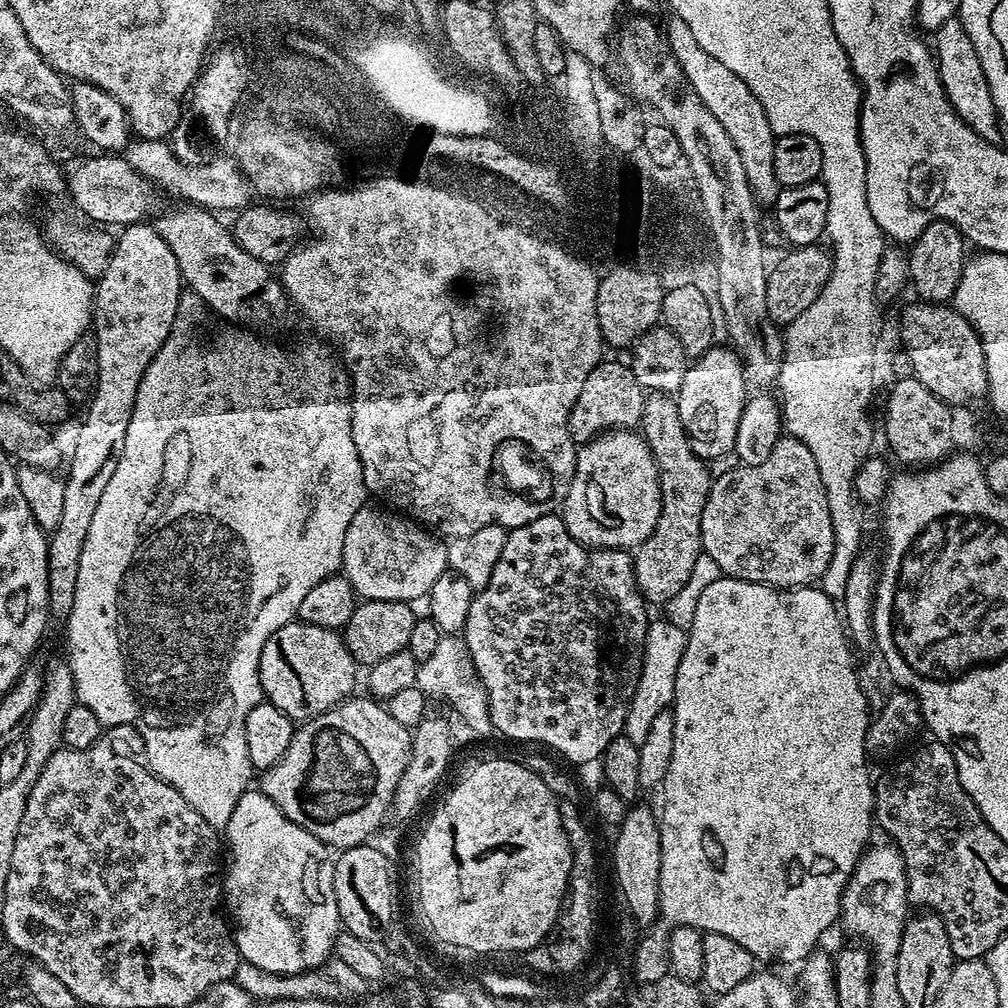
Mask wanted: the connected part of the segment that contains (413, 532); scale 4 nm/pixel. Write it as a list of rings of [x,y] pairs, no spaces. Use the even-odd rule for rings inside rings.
[[[365,504],[347,521],[341,537],[343,575],[361,599],[416,602],[428,594],[438,575],[447,571],[448,545],[413,519],[380,508]]]

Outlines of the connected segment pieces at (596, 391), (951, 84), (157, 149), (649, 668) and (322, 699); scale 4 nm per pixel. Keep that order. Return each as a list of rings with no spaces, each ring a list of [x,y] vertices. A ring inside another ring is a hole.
[[[601,359],[600,363],[594,366],[594,370],[590,370],[586,382],[582,382],[582,394],[572,407],[568,429],[573,442],[578,446],[586,444],[601,432],[613,428],[635,429],[642,418],[645,395],[645,389],[636,381],[627,363],[619,364],[616,360]]]
[[[959,15],[951,16],[946,22],[942,22],[942,26],[935,30],[934,39],[936,69],[952,111],[957,112],[966,122],[966,126],[973,128],[983,140],[999,141],[1002,125],[999,116],[996,115],[994,98],[990,94],[982,62],[978,62],[974,42],[970,42],[970,34],[966,34],[966,26]]]
[[[136,138],[123,149],[123,158],[138,170],[147,180],[152,181],[159,189],[174,192],[182,196],[189,205],[221,210],[232,208],[239,210],[249,203],[250,185],[247,176],[240,170],[240,165],[235,159],[228,156],[217,155],[200,167],[184,164],[176,156],[171,143],[164,138]]]
[[[665,618],[653,619],[649,623],[644,639],[642,670],[638,678],[638,686],[632,695],[628,717],[624,723],[623,735],[628,736],[630,742],[635,744],[643,742],[657,714],[669,711],[672,701],[676,698],[678,666],[682,663],[682,654],[686,654],[687,645],[688,633],[685,629],[674,626]]]
[[[297,618],[286,626],[274,630],[274,634],[270,634],[266,646],[262,646],[262,654],[258,662],[258,674],[260,675],[260,685],[264,691],[264,700],[267,703],[278,706],[278,710],[282,710],[284,709],[284,702],[288,702],[288,698],[280,698],[280,680],[276,680],[276,646],[280,650],[280,658],[286,662],[286,666],[296,676],[296,680],[300,674],[304,680],[304,686],[306,686],[306,680],[310,684],[314,708],[300,710],[300,712],[290,710],[288,717],[294,722],[303,722],[314,718],[326,710],[335,708],[337,704],[341,704],[343,700],[349,699],[353,695],[352,687],[356,684],[358,665],[350,654],[343,635],[337,629],[323,628],[322,626],[318,626],[318,634],[320,634],[320,650],[314,642],[316,634],[310,630],[310,625]]]

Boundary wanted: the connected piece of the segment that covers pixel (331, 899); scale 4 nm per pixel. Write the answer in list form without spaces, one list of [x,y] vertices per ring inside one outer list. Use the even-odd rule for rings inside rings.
[[[259,790],[244,792],[242,798],[238,798],[238,802],[234,806],[234,814],[230,814],[230,822],[226,829],[226,867],[222,872],[222,900],[226,905],[227,915],[234,925],[234,935],[241,961],[252,963],[254,966],[260,967],[262,971],[276,972],[278,975],[294,975],[319,969],[321,967],[319,964],[327,956],[329,958],[333,955],[333,944],[336,936],[342,931],[338,902],[335,901],[334,874],[334,856],[329,845],[322,843],[317,836],[310,834],[302,826],[290,822],[290,818],[286,818],[286,814],[282,814],[282,810],[278,810],[278,806],[274,806],[274,802],[265,792]]]

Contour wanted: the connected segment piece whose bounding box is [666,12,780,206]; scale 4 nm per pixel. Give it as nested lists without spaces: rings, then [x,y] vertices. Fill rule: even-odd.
[[[669,13],[666,20],[666,40],[669,53],[679,62],[687,85],[700,98],[703,105],[721,123],[726,134],[734,143],[738,151],[738,158],[742,161],[742,168],[746,174],[747,182],[752,190],[755,201],[759,204],[773,205],[779,192],[779,184],[774,178],[774,146],[776,135],[770,126],[769,118],[762,109],[761,102],[754,97],[753,91],[746,86],[746,82],[738,77],[734,71],[727,69],[718,58],[711,57],[695,41],[690,26],[686,25],[676,13]]]

